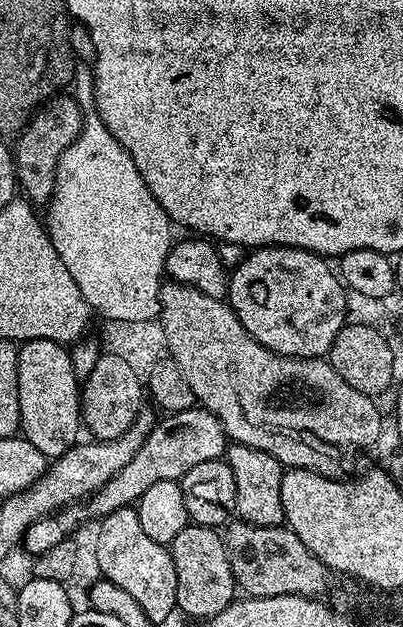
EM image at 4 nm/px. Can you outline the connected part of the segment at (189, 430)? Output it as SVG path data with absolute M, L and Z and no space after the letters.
M202 406L181 410L180 412L172 412L162 418L164 420L160 424L158 421L152 427L151 433L149 433L141 446L141 450L133 458L129 458L129 462L125 467L122 470L117 470L117 474L113 478L109 478L109 482L105 482L105 486L101 486L96 492L86 497L85 505L87 504L89 515L95 516L94 518L102 518L113 514L113 510L121 510L134 505L141 498L141 494L145 494L145 490L149 490L149 486L153 486L153 482L161 482L162 480L180 481L185 473L193 470L193 466L198 466L201 462L220 459L229 447L227 432L223 428L223 423Z

